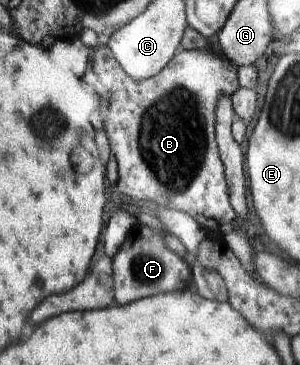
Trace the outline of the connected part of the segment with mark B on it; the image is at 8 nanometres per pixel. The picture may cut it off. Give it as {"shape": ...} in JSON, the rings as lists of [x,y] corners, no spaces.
{"shape":[[[95,46],[91,60],[93,61],[92,70],[97,75],[97,87],[102,91],[109,92],[109,100],[103,102],[103,110],[107,117],[104,118],[104,131],[106,132],[110,144],[110,153],[108,163],[106,164],[106,177],[109,179],[111,190],[121,192],[121,194],[125,194],[125,196],[129,196],[129,198],[133,198],[133,200],[157,202],[159,206],[187,212],[187,214],[190,214],[199,223],[201,228],[206,230],[208,235],[219,234],[221,226],[231,224],[237,217],[229,200],[223,161],[216,143],[217,103],[221,96],[228,98],[240,88],[238,81],[238,65],[236,62],[224,54],[214,53],[211,49],[188,51],[179,46],[175,51],[175,56],[173,56],[157,74],[136,81],[128,74],[125,74],[125,71],[120,67],[120,64],[114,58],[112,50],[108,46]]]}

